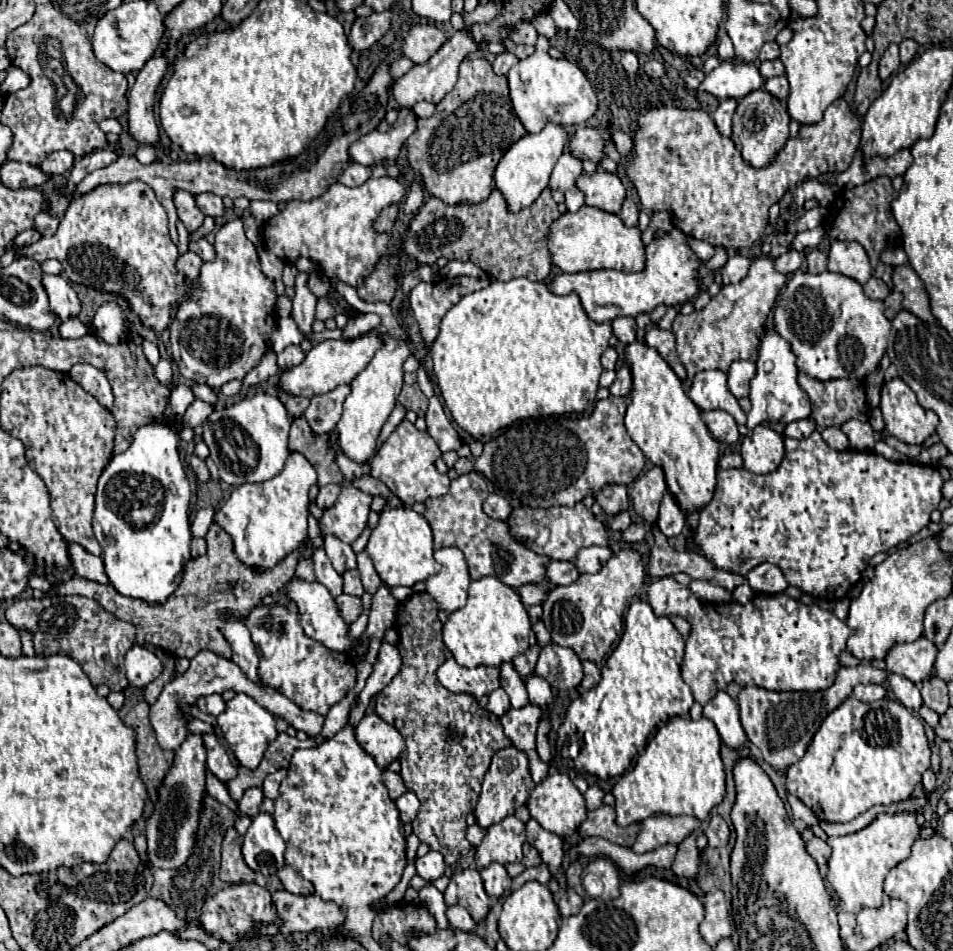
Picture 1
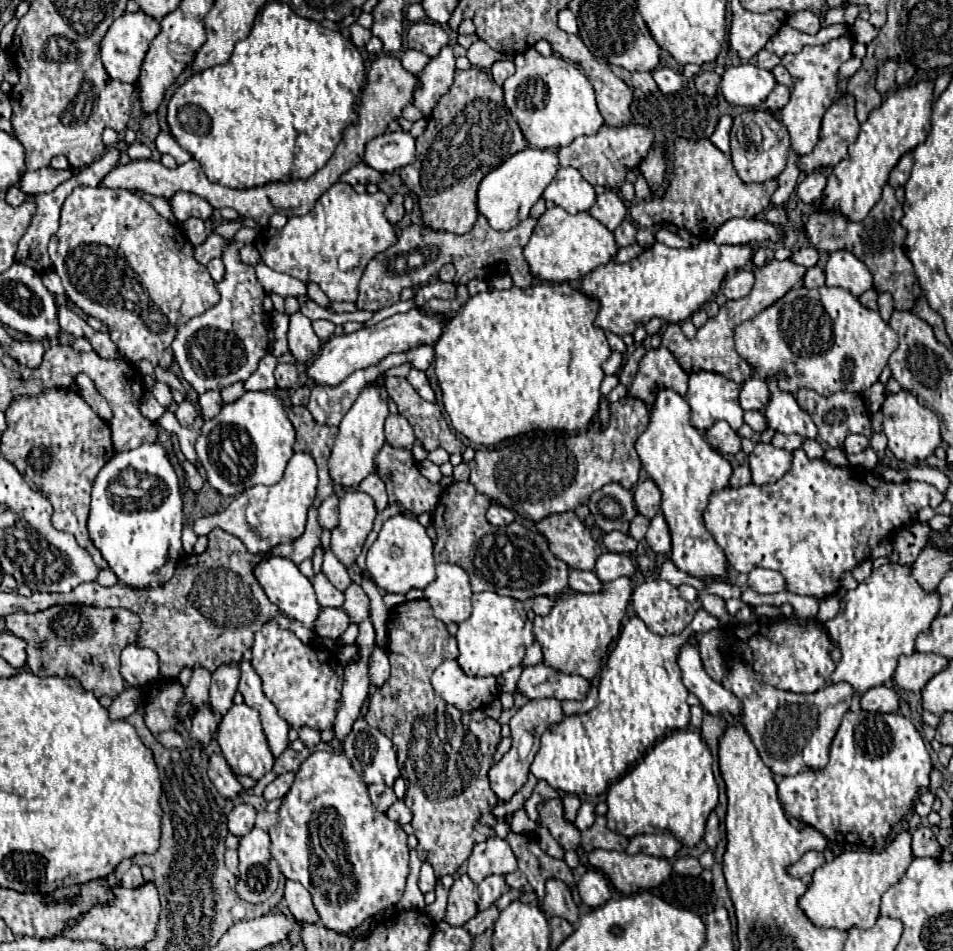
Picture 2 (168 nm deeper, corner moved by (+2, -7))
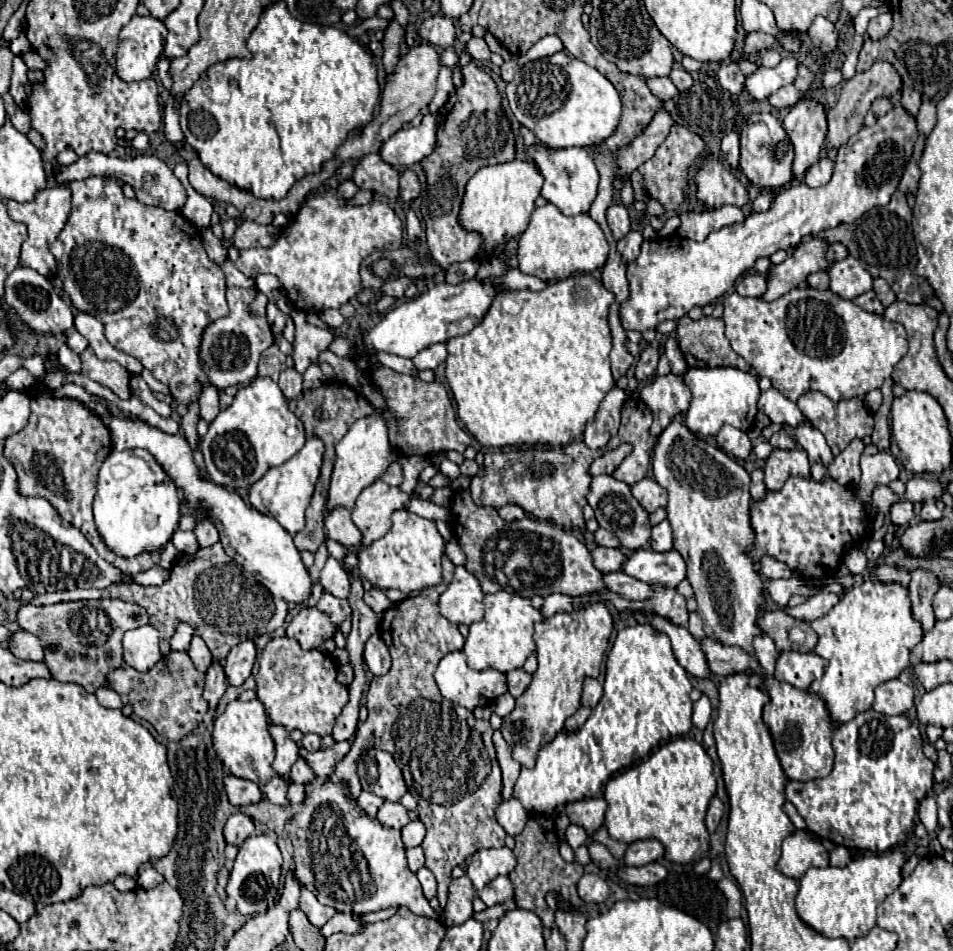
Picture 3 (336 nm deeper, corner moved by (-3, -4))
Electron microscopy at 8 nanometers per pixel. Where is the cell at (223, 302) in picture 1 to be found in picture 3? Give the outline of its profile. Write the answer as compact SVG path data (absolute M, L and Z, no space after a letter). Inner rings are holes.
M228 287L226 299L228 299L230 313L226 317L212 321L202 333L200 363L208 377L208 383L216 385L218 389L226 389L236 383L250 383L256 377L260 353L274 343L272 329L270 329L266 317L254 315L250 309L252 301L256 299L256 293L258 293L256 287L252 287L252 289Z

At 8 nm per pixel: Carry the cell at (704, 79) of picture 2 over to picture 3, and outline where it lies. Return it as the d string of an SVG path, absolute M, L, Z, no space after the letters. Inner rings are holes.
M736 63L722 65L716 75L718 75L718 83L720 83L726 91L730 91L732 95L736 95L736 93L742 91L742 87L744 87L744 75L738 71Z

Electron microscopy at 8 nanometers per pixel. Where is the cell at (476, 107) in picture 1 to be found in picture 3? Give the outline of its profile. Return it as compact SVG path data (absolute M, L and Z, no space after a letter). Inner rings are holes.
M470 61L462 67L462 85L454 89L446 107L438 113L436 149L422 161L428 189L428 207L422 207L422 217L426 223L430 255L442 269L452 263L468 261L480 251L482 237L478 233L466 231L458 219L464 185L478 169L514 159L516 135L512 131L510 119L502 109L502 95L494 79L484 73L474 61Z

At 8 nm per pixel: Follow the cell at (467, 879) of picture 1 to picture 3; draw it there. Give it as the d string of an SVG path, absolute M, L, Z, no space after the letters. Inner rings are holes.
M466 875L460 879L452 879L450 893L448 893L448 905L442 913L442 923L446 927L454 927L454 925L468 921L474 915L472 899L474 899L472 881Z

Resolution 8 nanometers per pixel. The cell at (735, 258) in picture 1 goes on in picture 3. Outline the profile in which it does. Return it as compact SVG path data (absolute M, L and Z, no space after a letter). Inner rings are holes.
M748 273L736 283L736 293L742 297L760 297L766 291L766 277L760 273Z

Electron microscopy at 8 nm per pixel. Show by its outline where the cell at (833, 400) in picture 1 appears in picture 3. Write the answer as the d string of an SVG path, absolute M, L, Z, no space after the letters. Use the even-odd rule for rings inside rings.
M808 391L808 393L804 393L804 395L798 399L798 407L800 407L800 411L806 415L806 419L808 419L816 429L820 429L820 431L824 433L826 443L828 443L828 447L832 449L834 455L842 453L842 451L848 447L848 443L850 443L852 439L856 439L856 437L862 439L862 437L870 435L872 429L874 429L872 413L866 409L864 401L858 399L858 397L852 397L852 399L834 403L834 401L830 401L824 393L820 393L820 391Z

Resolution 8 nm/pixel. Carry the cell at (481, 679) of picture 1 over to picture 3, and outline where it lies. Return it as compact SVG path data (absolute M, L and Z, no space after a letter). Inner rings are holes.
M452 651L448 653L440 663L438 663L438 669L434 673L436 677L436 683L440 687L440 693L452 701L452 703L458 703L460 707L466 707L470 711L474 711L476 707L484 707L484 705L490 705L494 699L498 699L500 695L504 695L508 691L508 685L506 685L506 675L500 673L500 671L494 671L494 669L488 669L488 671L474 671L466 665L466 655L462 651Z

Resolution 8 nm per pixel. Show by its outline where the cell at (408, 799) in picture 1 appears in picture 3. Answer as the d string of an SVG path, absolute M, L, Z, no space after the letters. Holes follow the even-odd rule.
M386 801L378 813L376 813L376 819L382 823L382 825L388 825L388 827L396 827L396 829L402 829L410 823L410 817L408 817L408 809L402 805L402 803L392 803L392 801Z

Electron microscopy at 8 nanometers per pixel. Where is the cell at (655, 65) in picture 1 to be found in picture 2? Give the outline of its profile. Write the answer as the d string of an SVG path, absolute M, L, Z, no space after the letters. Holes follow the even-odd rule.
M661 66L655 68L653 70L653 78L655 78L655 82L657 82L657 86L659 86L659 90L663 94L675 94L683 86L683 76L677 74L671 68L661 68Z

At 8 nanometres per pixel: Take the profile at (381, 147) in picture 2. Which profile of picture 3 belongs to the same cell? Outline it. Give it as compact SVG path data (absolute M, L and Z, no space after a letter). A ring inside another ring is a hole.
M424 115L420 127L396 131L380 149L384 163L394 167L406 167L420 163L436 147L436 117Z

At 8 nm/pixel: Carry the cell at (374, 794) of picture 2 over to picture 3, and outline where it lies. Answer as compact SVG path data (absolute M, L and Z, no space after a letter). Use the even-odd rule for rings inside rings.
M362 791L360 797L358 797L358 805L360 805L368 815L372 815L372 817L378 813L378 809L380 809L382 803L384 803L382 797L376 797L374 793L368 793L368 791Z

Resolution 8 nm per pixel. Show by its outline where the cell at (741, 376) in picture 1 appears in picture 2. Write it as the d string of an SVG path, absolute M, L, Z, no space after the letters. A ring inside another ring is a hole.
M749 378L749 380L743 382L739 400L741 400L741 406L745 410L763 412L769 398L771 398L771 392L769 392L769 386L767 386L767 382L763 378Z

